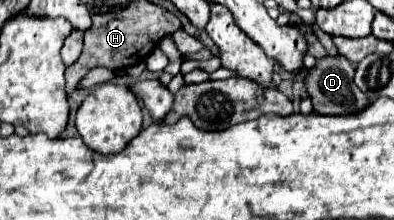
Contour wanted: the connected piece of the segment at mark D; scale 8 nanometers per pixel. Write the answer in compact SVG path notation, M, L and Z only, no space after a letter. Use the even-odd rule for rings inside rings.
M342 54L324 56L324 58L316 60L316 66L308 70L304 84L306 84L308 96L312 100L312 106L318 114L332 114L332 116L334 114L352 114L352 112L366 108L366 104L368 104L366 94L360 92L358 86L354 84L354 66Z

